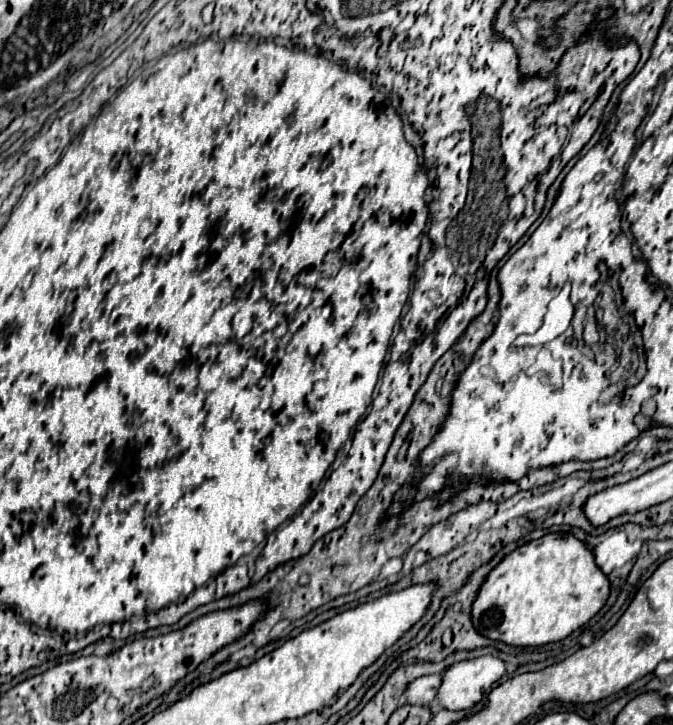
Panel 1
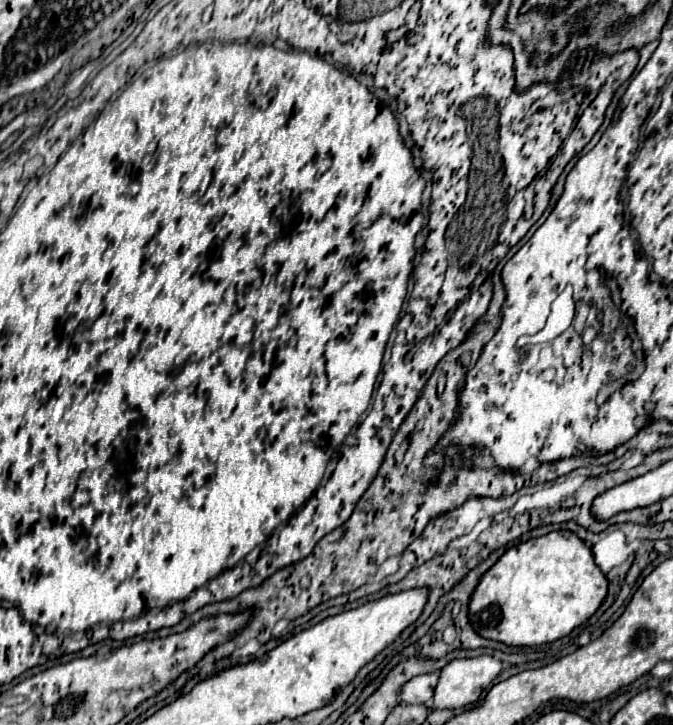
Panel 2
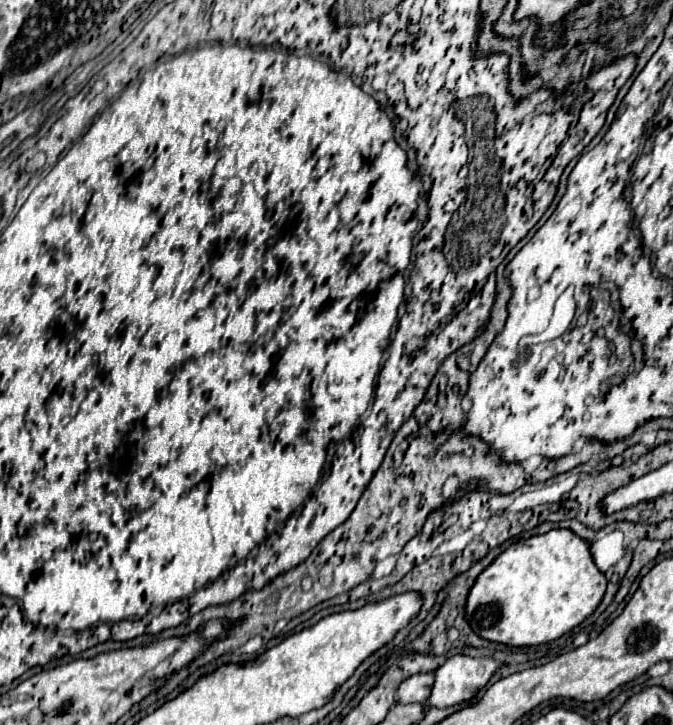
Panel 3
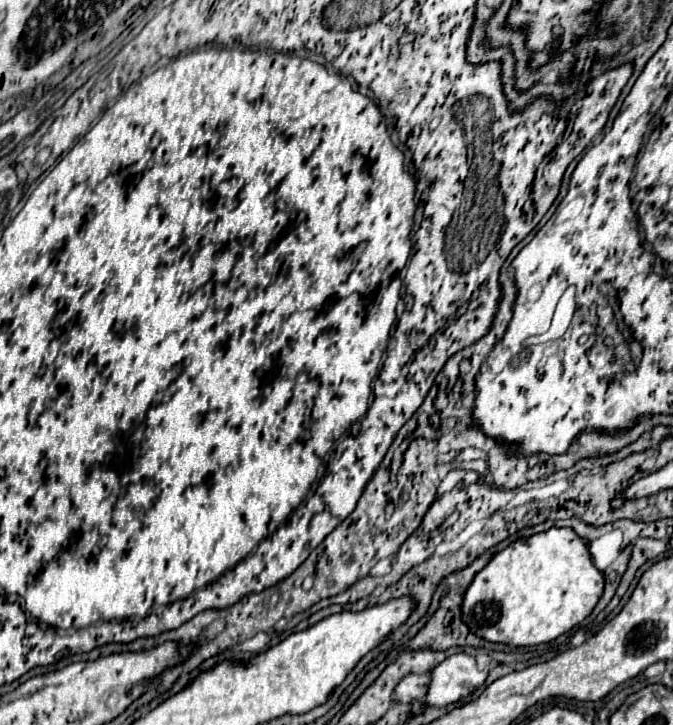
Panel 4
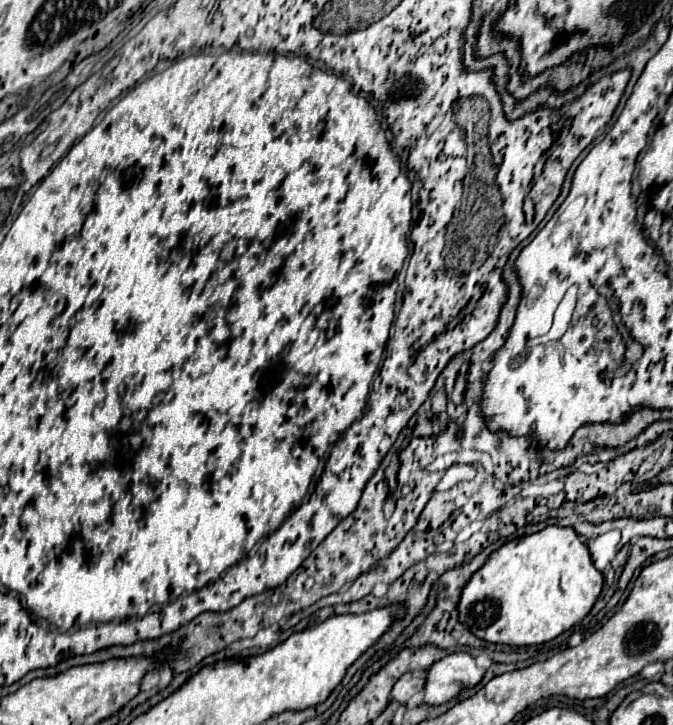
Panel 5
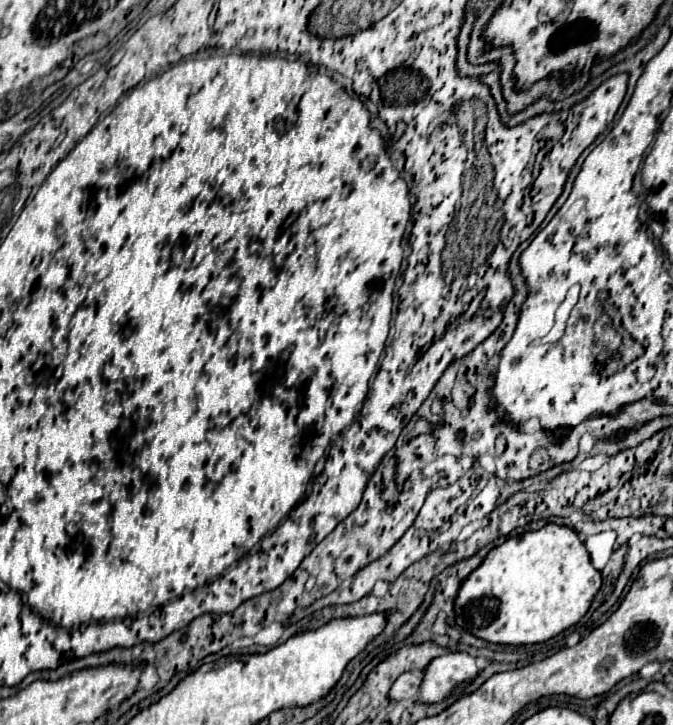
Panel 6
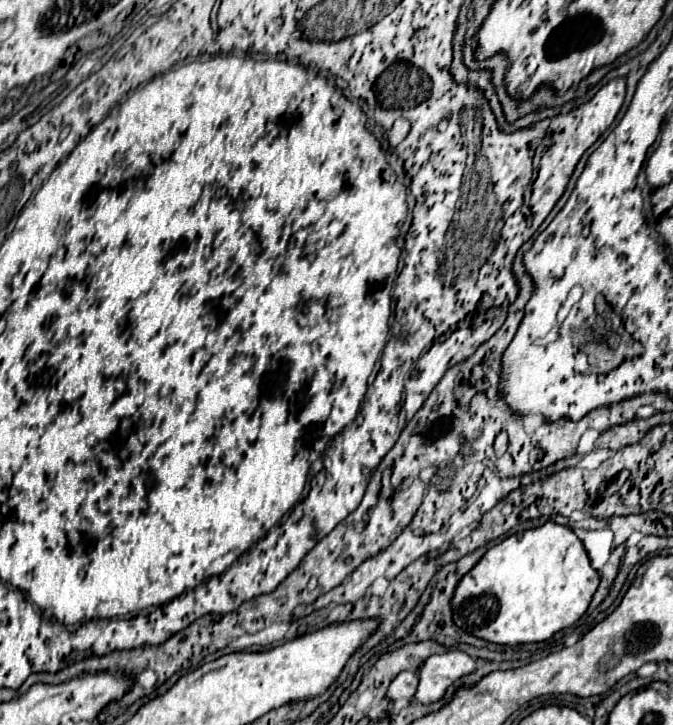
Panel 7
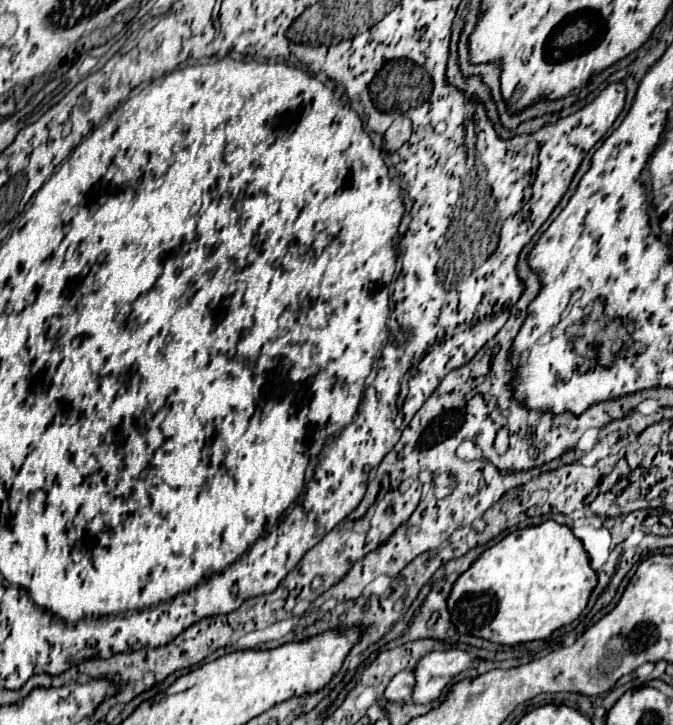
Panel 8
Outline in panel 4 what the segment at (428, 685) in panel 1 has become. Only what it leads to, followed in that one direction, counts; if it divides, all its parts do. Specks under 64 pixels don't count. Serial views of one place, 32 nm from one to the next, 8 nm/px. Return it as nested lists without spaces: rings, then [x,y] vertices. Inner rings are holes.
[[[408,674],[394,688],[394,700],[400,704],[408,704],[414,698],[422,698],[428,686],[428,674]]]

